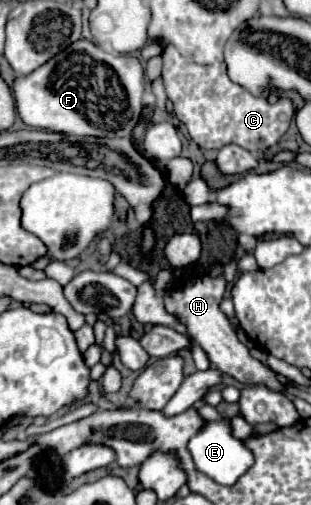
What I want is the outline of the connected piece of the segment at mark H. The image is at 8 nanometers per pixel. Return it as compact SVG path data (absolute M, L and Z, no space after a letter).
M219 276L219 278L199 278L191 286L165 292L165 296L163 296L165 310L169 314L177 316L181 324L185 324L187 334L193 338L193 342L197 346L201 346L205 350L211 366L215 366L223 374L237 378L241 384L247 384L247 386L265 384L271 390L285 390L285 386L275 378L275 374L267 366L263 366L259 360L255 360L249 354L249 348L239 342L237 332L231 328L231 322L219 310L219 304L221 304L223 292L225 292L225 284L227 282L225 282L223 276Z

